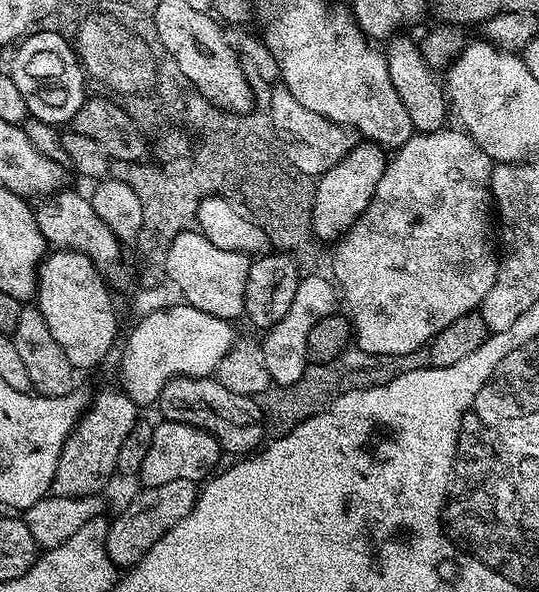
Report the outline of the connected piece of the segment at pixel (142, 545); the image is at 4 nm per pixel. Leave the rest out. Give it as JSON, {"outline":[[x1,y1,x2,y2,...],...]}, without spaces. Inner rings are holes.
{"outline":[[172,480,168,484,148,486,139,491,119,512,118,519,111,521,106,528,108,556,119,568,135,566,149,552,152,544,156,544,156,540,176,528,176,524,180,524,180,520,184,520,184,516,192,512,198,499,199,487,188,480]]}

